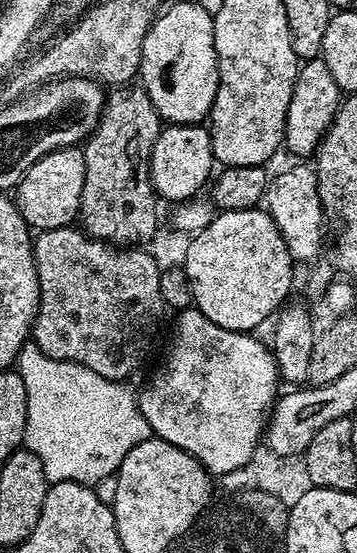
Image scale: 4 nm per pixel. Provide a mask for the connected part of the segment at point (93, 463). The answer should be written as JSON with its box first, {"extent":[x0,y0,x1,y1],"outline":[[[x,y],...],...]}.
{"extent":[18,341,153,485],"outline":[[[29,341],[20,350],[18,370],[26,385],[26,429],[23,446],[32,451],[42,461],[49,484],[74,481],[97,485],[103,479],[111,480],[119,471],[126,453],[142,441],[153,438],[152,426],[142,417],[140,401],[135,390],[131,391],[124,381],[107,379],[94,373],[82,364],[70,360],[49,358]]]}

